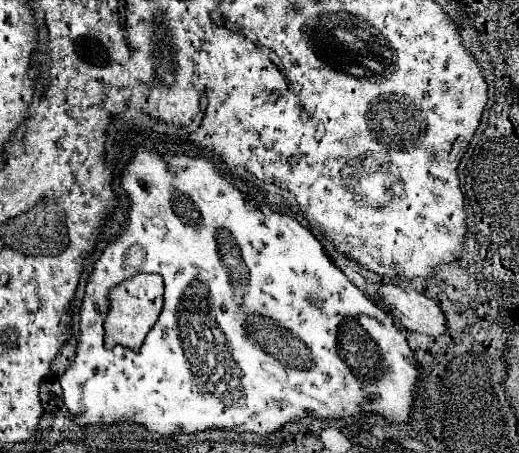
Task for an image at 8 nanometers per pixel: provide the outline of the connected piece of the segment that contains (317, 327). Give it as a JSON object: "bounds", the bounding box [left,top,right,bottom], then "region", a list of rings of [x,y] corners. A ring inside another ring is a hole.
{"bounds":[60,147,418,437],"region":[[[136,147],[134,149],[134,157],[126,163],[124,171],[122,171],[122,177],[120,177],[120,187],[126,191],[128,199],[130,199],[130,207],[128,207],[128,215],[126,215],[126,223],[120,227],[120,233],[110,241],[106,243],[106,247],[102,249],[102,253],[98,255],[98,259],[94,261],[94,267],[92,267],[92,273],[88,277],[88,285],[86,285],[86,293],[84,293],[84,299],[82,299],[82,305],[80,305],[80,337],[78,337],[78,345],[76,345],[76,355],[74,355],[74,361],[66,367],[64,375],[60,377],[60,385],[62,385],[62,391],[64,391],[64,403],[68,407],[68,411],[72,413],[74,421],[78,425],[96,425],[96,423],[118,423],[118,421],[130,421],[130,423],[136,423],[136,425],[144,425],[148,427],[150,431],[154,433],[160,433],[164,437],[172,437],[176,431],[184,431],[184,433],[194,433],[194,431],[204,431],[204,429],[210,429],[210,427],[222,427],[222,429],[234,429],[234,431],[254,431],[258,435],[268,435],[276,429],[280,429],[282,425],[298,419],[298,417],[306,417],[306,415],[314,415],[314,417],[322,417],[322,419],[338,419],[338,417],[352,417],[352,415],[358,415],[362,411],[374,411],[374,413],[380,413],[384,415],[388,421],[408,421],[408,415],[412,413],[412,391],[414,391],[414,383],[416,383],[416,377],[418,377],[418,365],[414,361],[414,355],[404,339],[404,335],[394,327],[394,321],[392,317],[382,311],[374,301],[370,301],[338,267],[332,265],[332,261],[328,259],[328,255],[324,253],[320,241],[306,229],[302,227],[296,219],[284,215],[284,213],[278,213],[278,211],[272,211],[270,207],[254,201],[254,199],[248,199],[246,193],[238,191],[230,181],[224,179],[224,175],[218,171],[216,163],[206,159],[206,157],[194,157],[194,155],[188,155],[188,153],[158,153],[158,151],[150,151],[146,147]],[[136,273],[158,273],[162,275],[164,279],[164,307],[162,307],[162,313],[156,321],[156,325],[150,329],[150,333],[146,335],[144,339],[144,345],[140,347],[138,353],[126,349],[126,347],[112,347],[112,349],[106,349],[104,347],[104,329],[102,329],[102,323],[104,323],[104,311],[106,311],[106,295],[108,295],[108,289],[114,287],[114,283],[126,279],[126,275],[136,275]],[[182,333],[186,333],[186,355],[184,355],[184,343],[182,343]]]}

